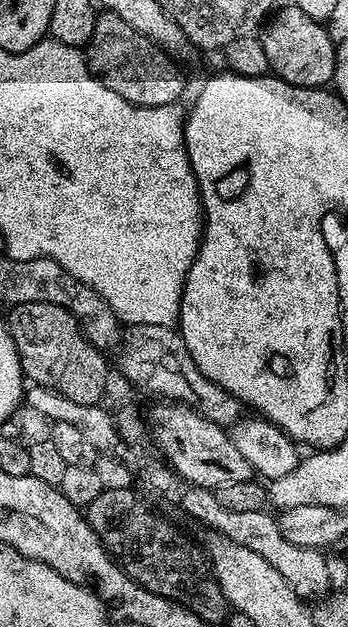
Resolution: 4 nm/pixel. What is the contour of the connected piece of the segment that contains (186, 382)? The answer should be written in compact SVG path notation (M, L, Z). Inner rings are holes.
M135 324L132 325L122 335L121 343L119 345L119 353L121 352L121 372L126 376L127 379L130 380L131 383L134 384L137 388L142 388L145 392L150 392L151 395L157 396L153 398L160 398L165 402L176 402L179 404L188 404L197 409L199 414L203 414L203 418L207 418L211 422L215 422L216 424L220 424L222 426L232 426L237 423L238 420L242 419L243 416L243 405L240 400L235 399L227 390L223 390L223 386L219 386L215 382L211 382L211 378L207 378L205 375L201 373L199 370L199 366L195 366L195 358L191 358L191 350L187 350L187 346L183 342L183 338L181 337L180 331L176 327L170 326L168 324Z

